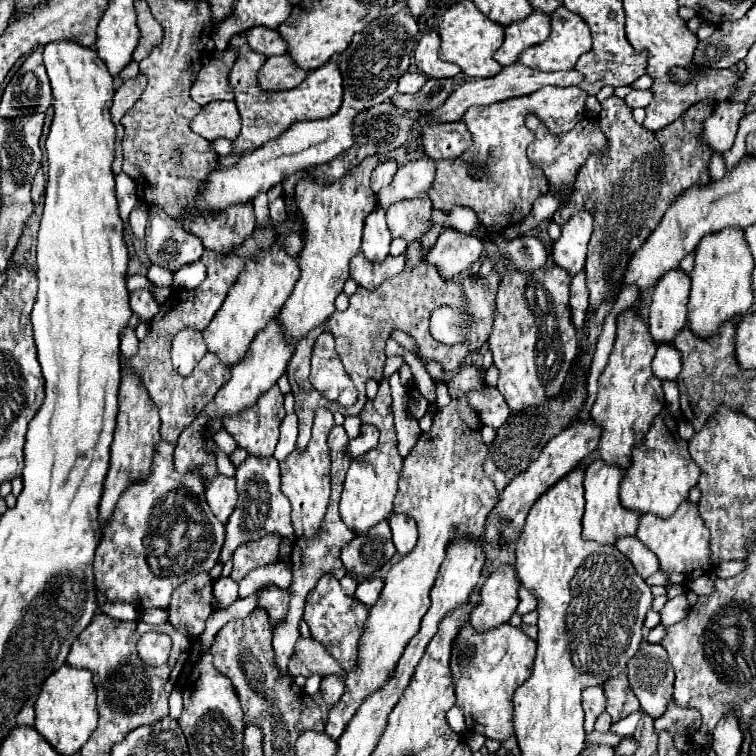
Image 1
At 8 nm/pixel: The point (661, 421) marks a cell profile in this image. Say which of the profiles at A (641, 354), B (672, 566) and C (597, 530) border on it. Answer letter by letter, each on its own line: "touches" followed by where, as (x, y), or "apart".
A: touches (643, 439)
B: touches (663, 517)
C: touches (620, 500)

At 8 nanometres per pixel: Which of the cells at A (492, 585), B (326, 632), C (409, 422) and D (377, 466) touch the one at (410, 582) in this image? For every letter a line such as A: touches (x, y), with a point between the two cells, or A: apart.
A: apart
B: touches (359, 642)
C: touches (412, 446)
D: touches (397, 485)

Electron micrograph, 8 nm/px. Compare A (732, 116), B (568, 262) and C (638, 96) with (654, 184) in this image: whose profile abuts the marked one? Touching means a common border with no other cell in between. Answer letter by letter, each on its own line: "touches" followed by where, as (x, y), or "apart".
A: touches (703, 129)
B: touches (592, 230)
C: touches (627, 104)

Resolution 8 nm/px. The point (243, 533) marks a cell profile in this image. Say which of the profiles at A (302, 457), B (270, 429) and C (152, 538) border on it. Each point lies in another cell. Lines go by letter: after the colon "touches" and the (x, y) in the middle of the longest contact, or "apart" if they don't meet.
A: touches (289, 501)
B: touches (261, 455)
C: touches (223, 543)

